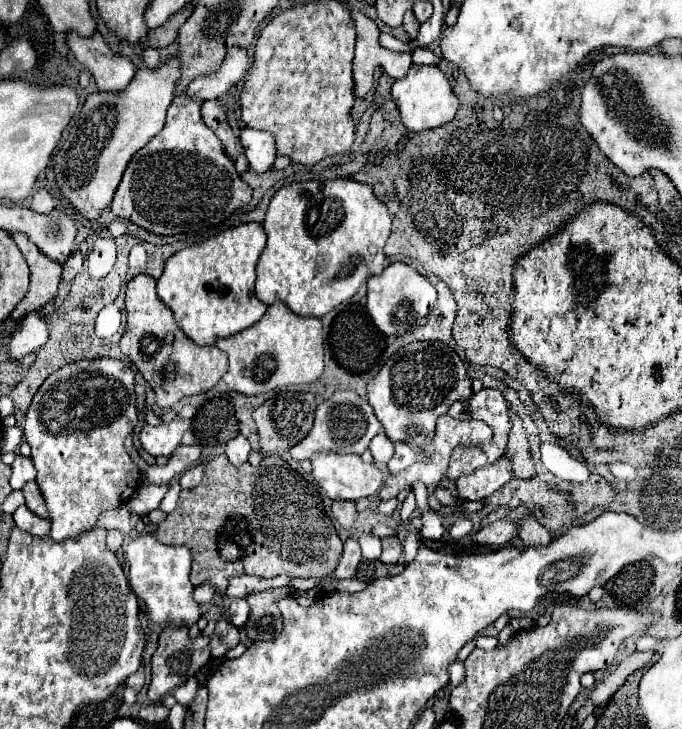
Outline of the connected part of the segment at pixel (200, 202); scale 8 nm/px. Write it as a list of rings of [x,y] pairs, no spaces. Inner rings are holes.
[[[175,96],[163,130],[131,158],[109,208],[115,216],[149,232],[181,234],[195,232],[205,222],[217,226],[249,200],[251,188],[239,178],[219,138],[201,120],[201,102]]]

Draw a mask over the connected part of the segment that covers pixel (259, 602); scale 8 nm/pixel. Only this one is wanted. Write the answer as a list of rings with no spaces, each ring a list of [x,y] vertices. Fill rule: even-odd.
[[[273,588],[247,596],[247,602],[251,604],[251,616],[245,624],[245,632],[251,636],[251,640],[273,640],[281,632],[283,618],[277,602],[289,594],[293,594],[289,588]]]

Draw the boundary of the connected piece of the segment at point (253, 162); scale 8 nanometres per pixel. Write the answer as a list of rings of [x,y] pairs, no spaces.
[[[243,128],[239,134],[239,140],[249,162],[249,170],[261,174],[273,166],[277,152],[275,152],[275,140],[269,132]]]

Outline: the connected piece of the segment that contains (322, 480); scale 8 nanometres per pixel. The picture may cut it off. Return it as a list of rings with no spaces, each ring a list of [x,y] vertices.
[[[319,452],[311,458],[313,478],[327,492],[331,500],[359,500],[373,496],[383,486],[383,474],[373,462],[363,462],[357,454],[337,454],[337,452]]]

